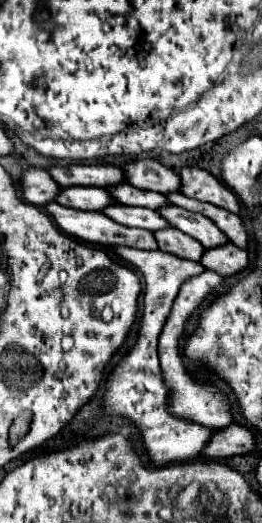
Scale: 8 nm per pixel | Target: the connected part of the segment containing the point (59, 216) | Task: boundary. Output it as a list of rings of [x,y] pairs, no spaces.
[[[55,201],[47,203],[45,207],[45,213],[49,217],[53,217],[53,221],[57,223],[57,227],[69,235],[69,237],[75,237],[75,239],[81,239],[81,241],[87,241],[87,243],[95,243],[95,245],[125,245],[125,247],[135,247],[135,249],[157,249],[157,241],[153,237],[151,231],[145,231],[145,229],[131,229],[131,227],[125,227],[125,225],[117,225],[115,221],[109,221],[109,217],[105,217],[103,213],[99,211],[81,211],[81,209],[65,209],[63,205],[57,205]]]

